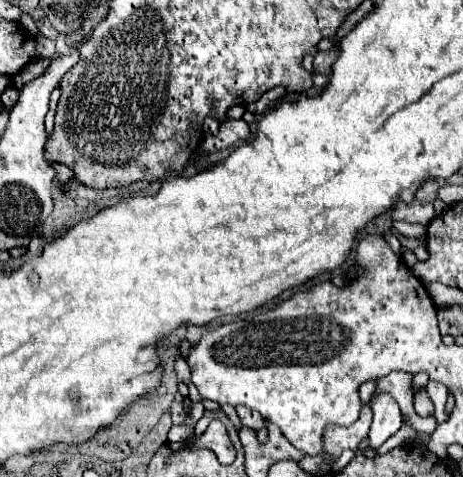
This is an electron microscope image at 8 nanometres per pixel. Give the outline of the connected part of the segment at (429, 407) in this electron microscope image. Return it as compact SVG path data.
M420 389L420 391L414 395L414 409L416 409L416 413L422 415L422 417L434 415L434 405L432 405L432 401L428 399L428 395L426 395L424 389Z

